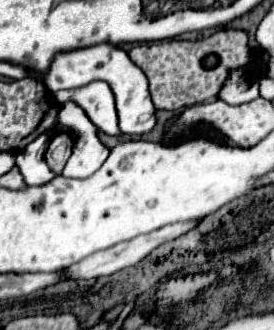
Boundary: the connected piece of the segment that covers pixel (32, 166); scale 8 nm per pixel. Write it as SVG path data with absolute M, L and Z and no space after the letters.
M42 134L36 140L32 140L24 150L18 152L18 160L22 160L20 168L24 174L24 182L28 186L40 186L40 184L52 180L52 176L54 176L54 172L48 168L46 160L44 160L46 146L48 146L48 134Z

